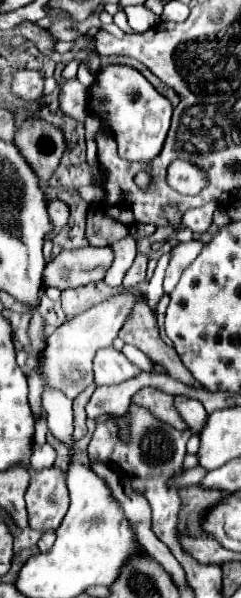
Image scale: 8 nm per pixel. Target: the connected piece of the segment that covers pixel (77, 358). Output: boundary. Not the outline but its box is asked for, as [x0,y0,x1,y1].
[28,295,132,421]

